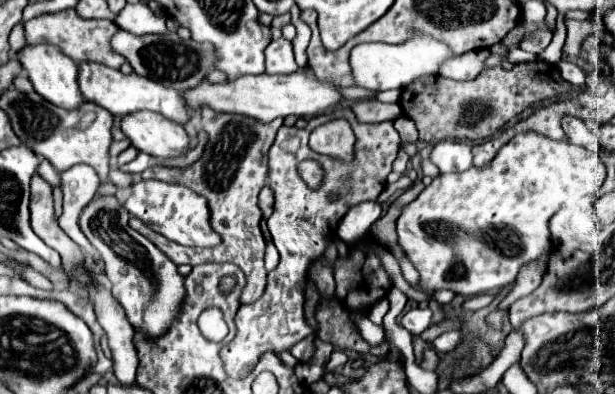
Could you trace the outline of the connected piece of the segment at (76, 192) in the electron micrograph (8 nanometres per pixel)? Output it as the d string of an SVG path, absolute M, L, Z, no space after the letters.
M77 164L77 166L61 172L59 176L61 176L61 192L63 192L63 214L59 218L59 226L87 254L99 258L97 250L89 244L89 240L85 238L85 234L77 226L77 220L79 220L83 206L87 206L87 202L91 202L91 198L97 194L99 176L87 164Z

